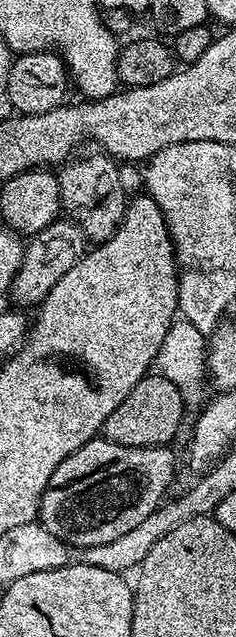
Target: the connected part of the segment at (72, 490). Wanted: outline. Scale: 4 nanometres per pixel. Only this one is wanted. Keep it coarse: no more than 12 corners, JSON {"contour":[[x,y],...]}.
{"contour":[[90,438],[53,472],[38,521],[107,544],[164,501],[167,446]]}

